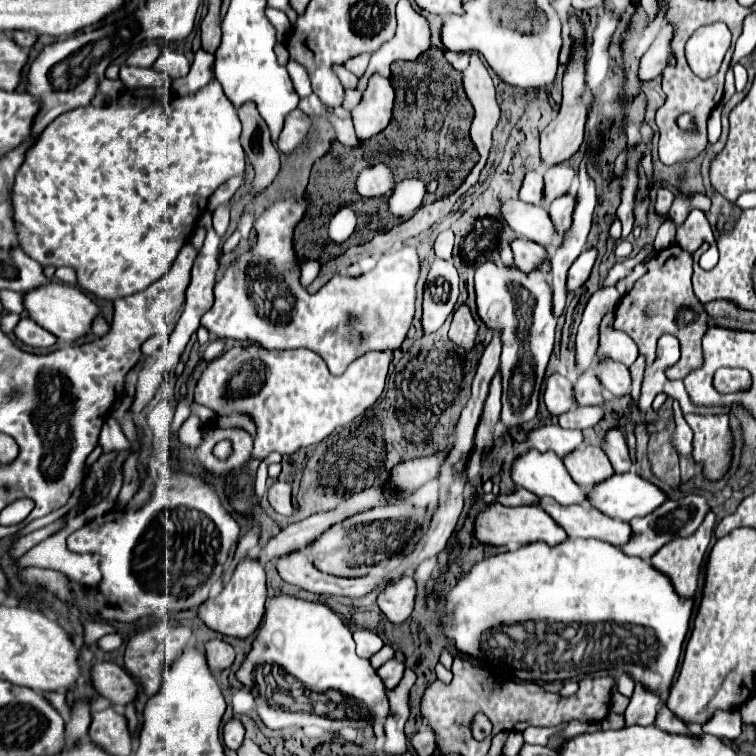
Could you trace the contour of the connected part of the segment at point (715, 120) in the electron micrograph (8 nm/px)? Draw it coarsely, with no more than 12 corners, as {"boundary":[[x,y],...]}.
{"boundary":[[721,101],[712,111],[707,123],[710,144],[718,141],[721,131]]}

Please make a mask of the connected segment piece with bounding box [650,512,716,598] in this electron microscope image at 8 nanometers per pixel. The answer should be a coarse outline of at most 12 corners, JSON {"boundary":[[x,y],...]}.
{"boundary":[[716,514],[698,532],[668,542],[650,564],[680,596],[700,588]]}

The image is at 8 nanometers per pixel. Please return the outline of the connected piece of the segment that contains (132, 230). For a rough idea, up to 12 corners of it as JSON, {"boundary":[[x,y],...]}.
{"boundary":[[216,80],[28,148],[20,246],[98,298],[170,270],[244,174]]}

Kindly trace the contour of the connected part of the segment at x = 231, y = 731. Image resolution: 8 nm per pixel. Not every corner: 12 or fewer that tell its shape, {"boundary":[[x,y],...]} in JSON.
{"boundary":[[236,718],[222,728],[224,744],[236,750],[244,740],[244,726]]}

